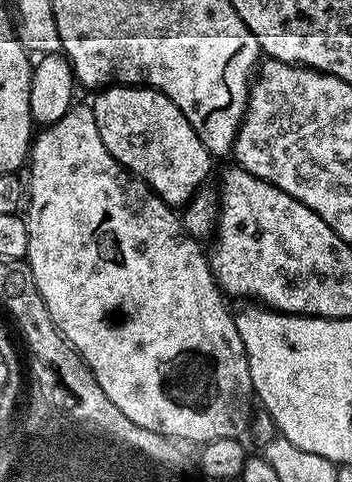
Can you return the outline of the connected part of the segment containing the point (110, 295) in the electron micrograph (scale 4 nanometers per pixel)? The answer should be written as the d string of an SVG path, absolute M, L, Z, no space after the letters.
M75 105L60 120L37 131L28 155L29 166L28 205L24 210L28 228L28 252L25 261L30 264L36 288L48 308L48 316L52 316L56 328L66 337L71 348L86 361L92 376L96 376L96 384L104 388L108 400L112 400L112 404L116 404L116 408L120 408L120 412L124 412L124 416L128 416L132 424L148 428L171 440L179 438L182 442L205 444L225 438L241 439L242 433L245 435L251 425L250 401L253 403L256 398L248 368L248 356L244 352L244 340L240 340L240 332L236 332L234 314L226 307L227 299L210 270L207 251L198 247L201 246L199 239L187 234L182 226L181 217L108 152L100 138L100 131L96 128L96 117L89 105Z

